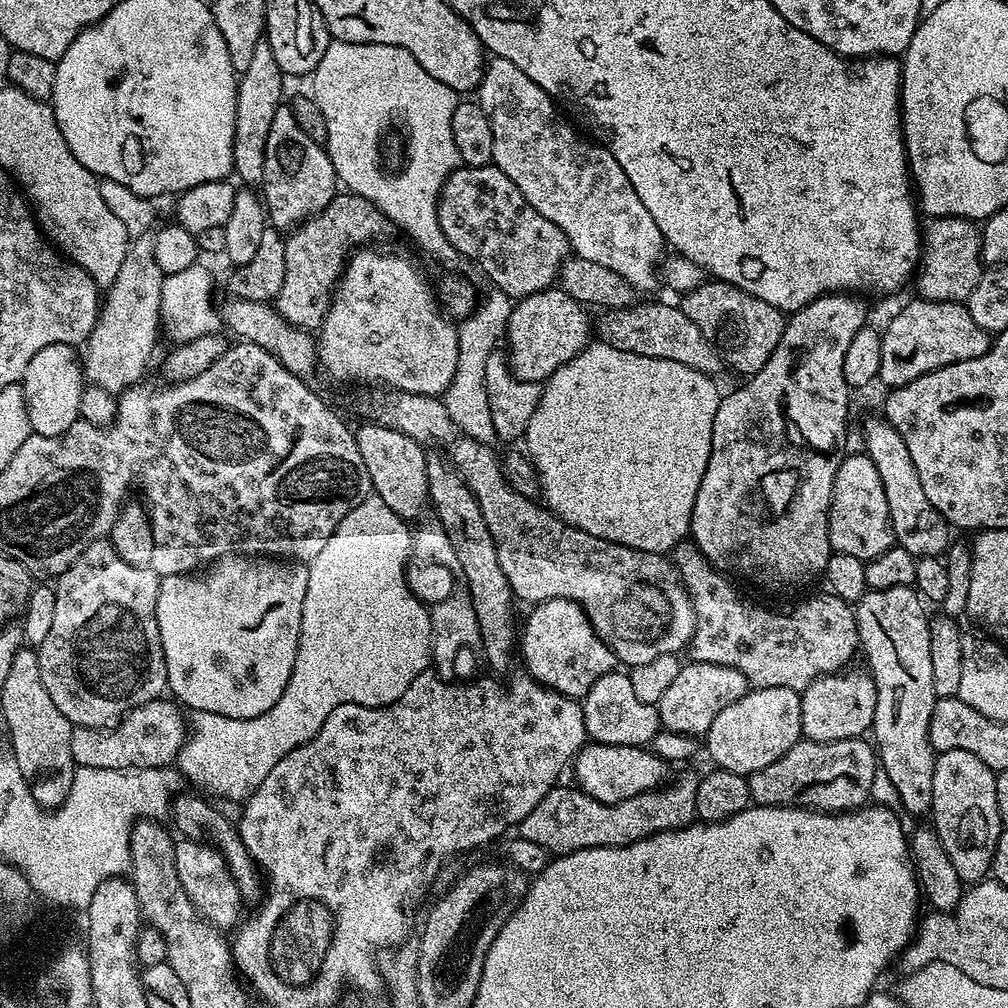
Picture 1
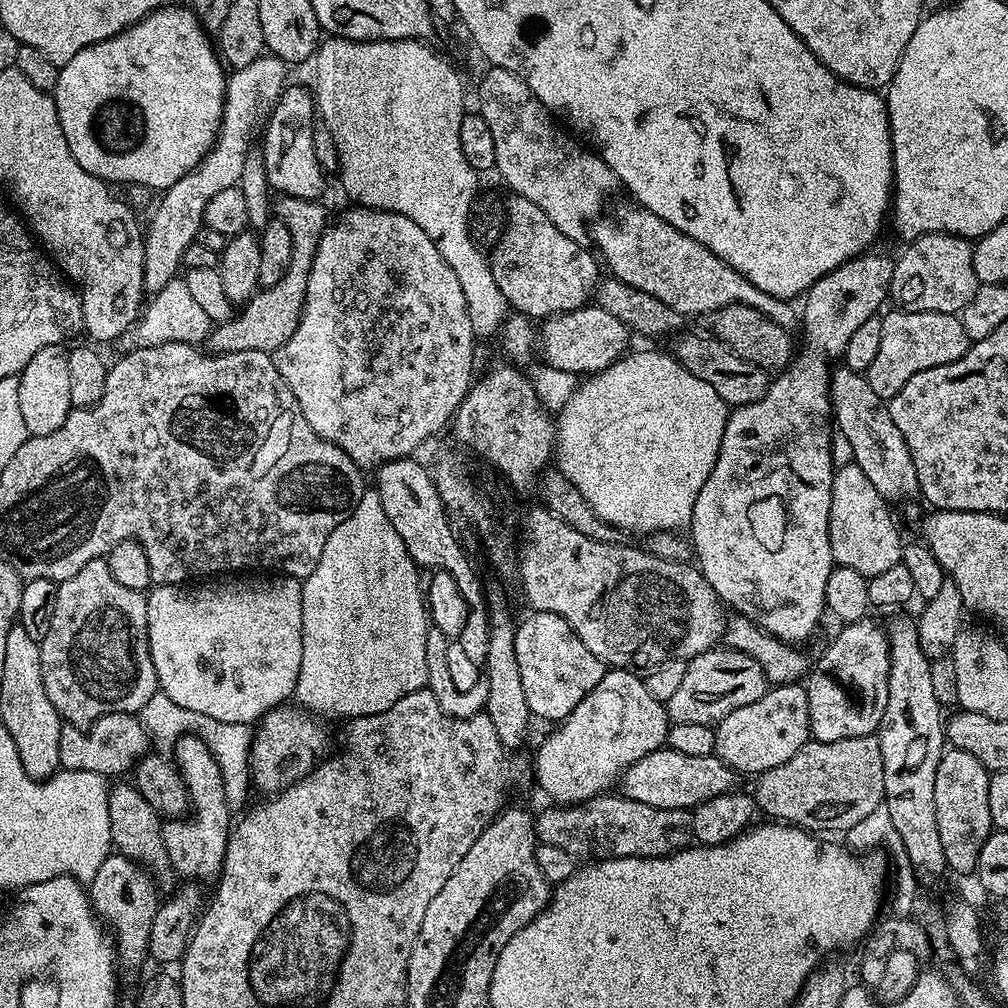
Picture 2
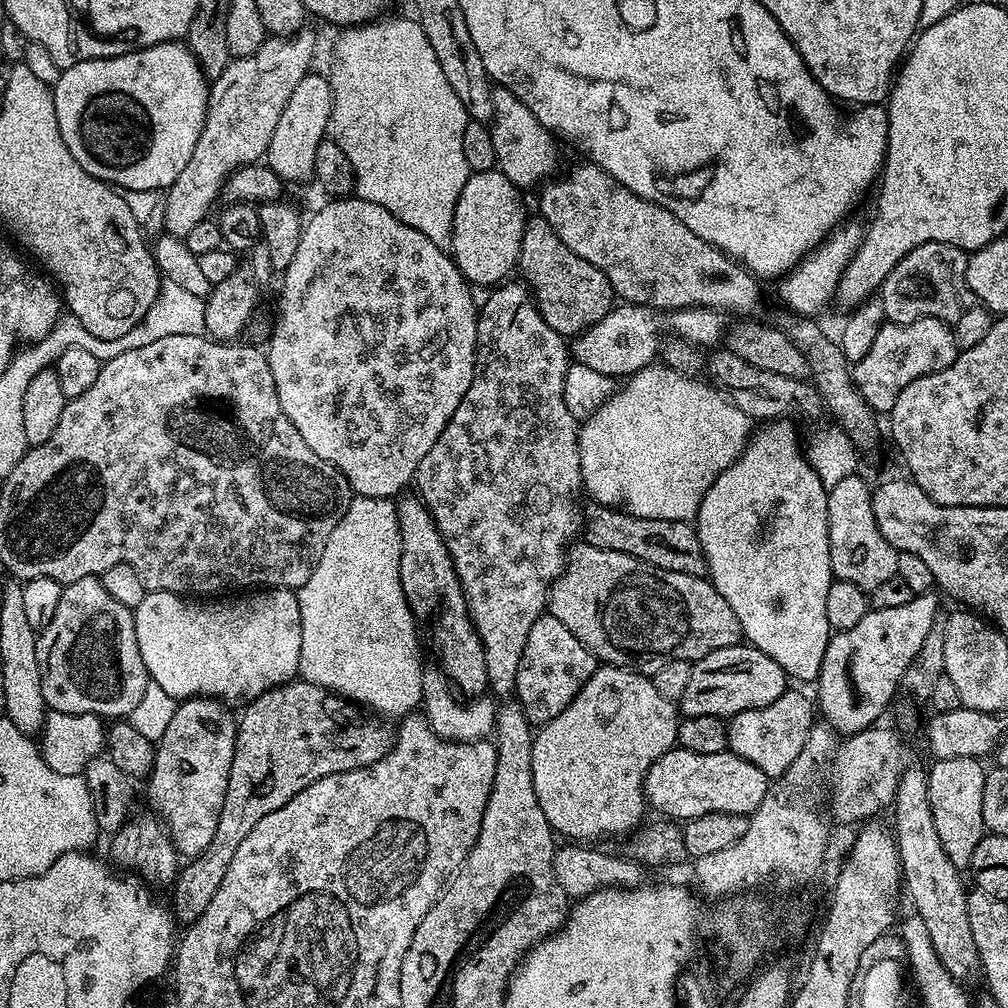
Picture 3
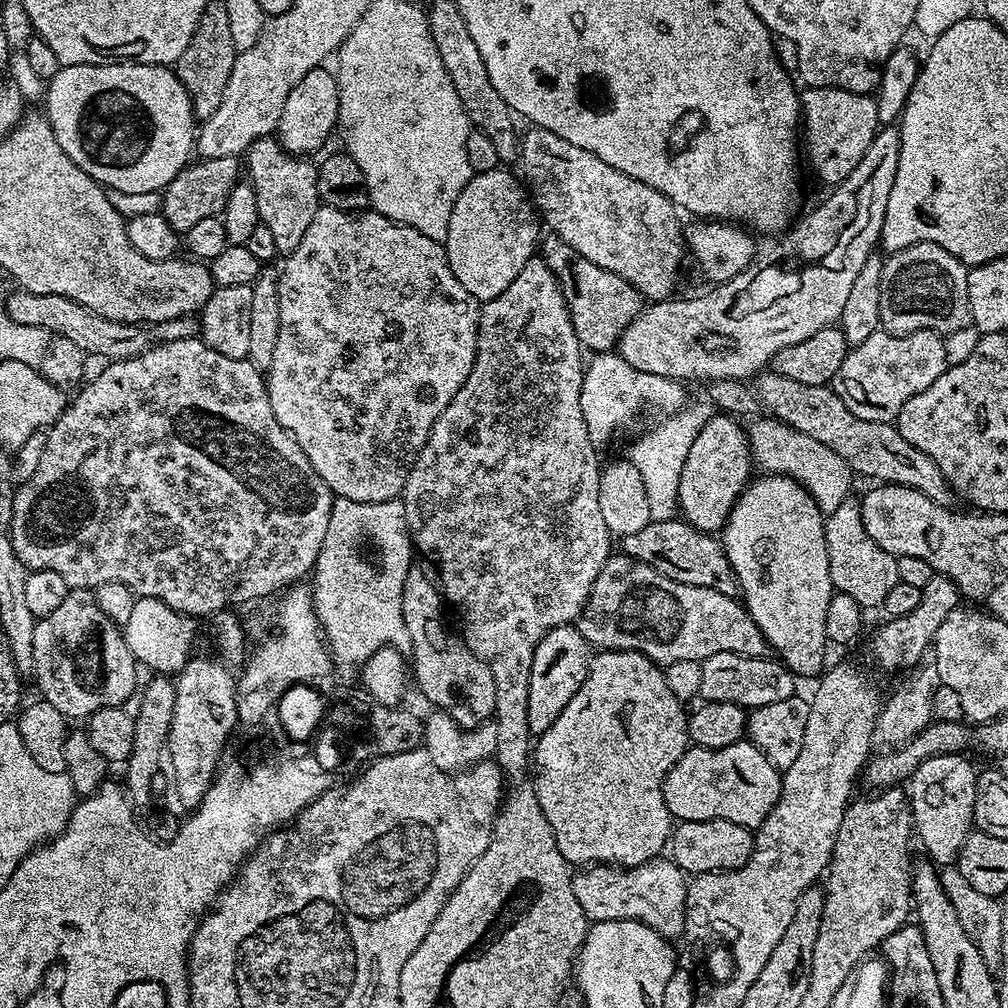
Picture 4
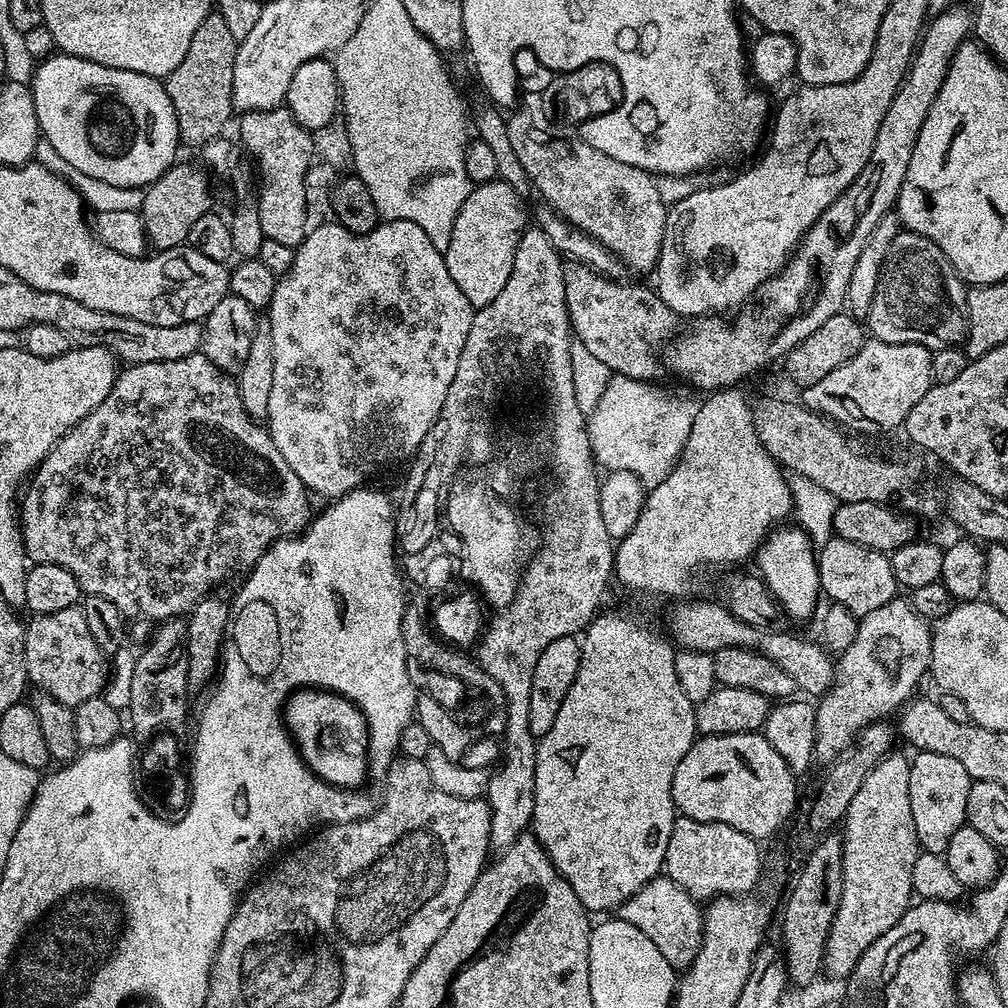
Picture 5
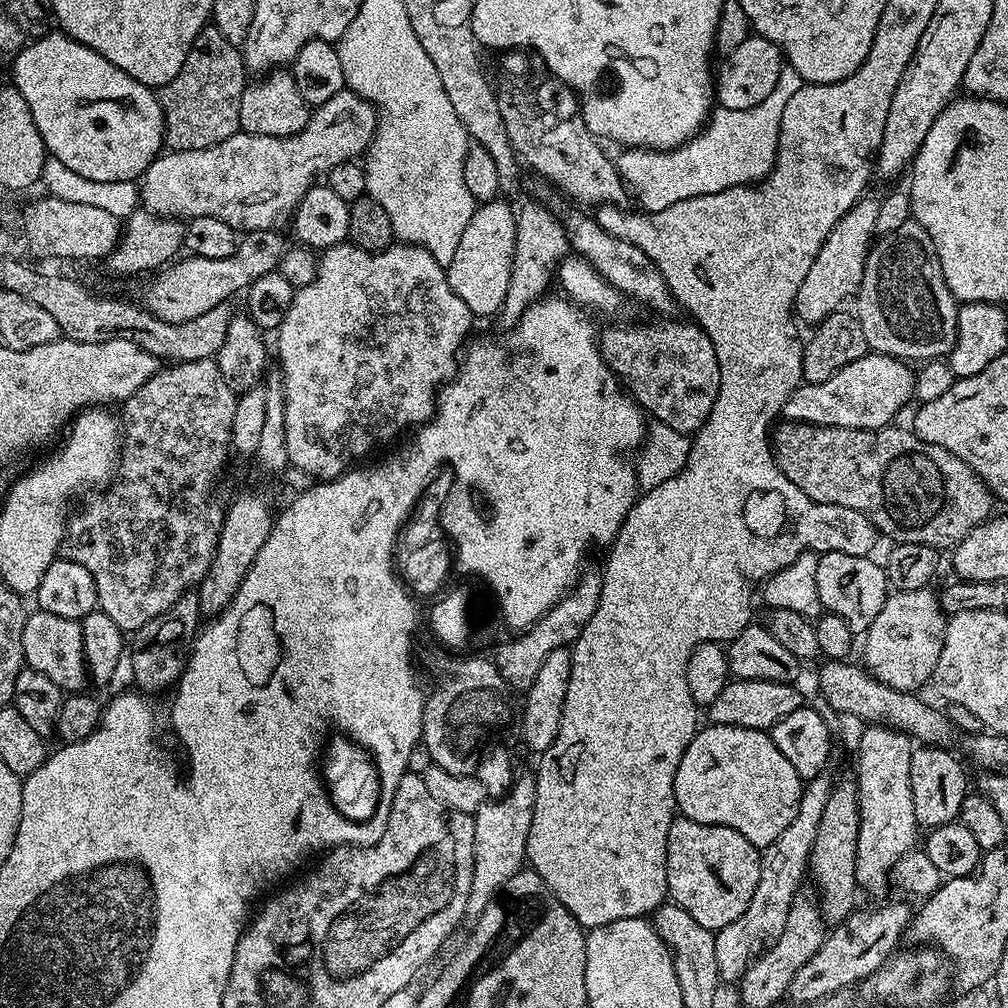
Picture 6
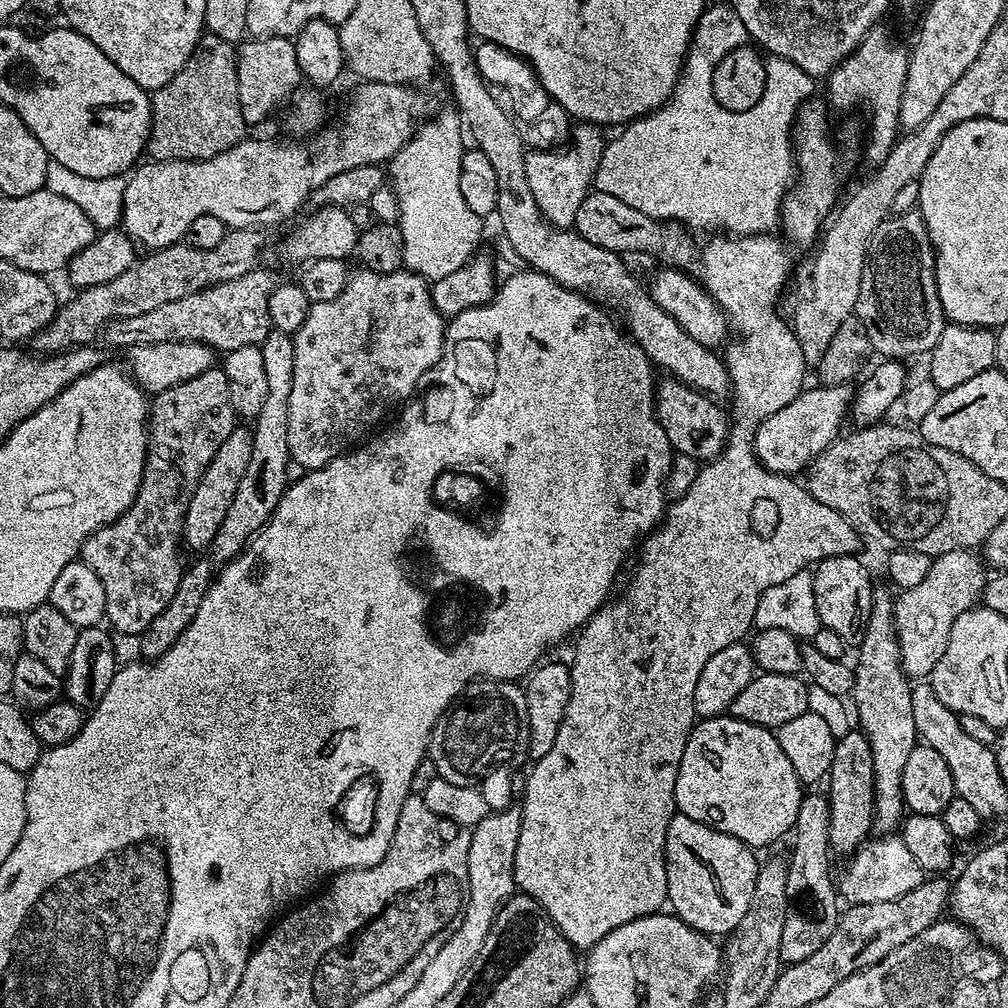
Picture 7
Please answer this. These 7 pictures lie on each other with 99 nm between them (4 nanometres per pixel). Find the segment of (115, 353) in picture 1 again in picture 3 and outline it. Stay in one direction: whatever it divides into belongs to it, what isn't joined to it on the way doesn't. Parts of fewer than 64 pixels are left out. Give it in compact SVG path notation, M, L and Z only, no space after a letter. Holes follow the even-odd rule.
M301 30L291 38L273 36L265 39L264 45L252 56L241 56L233 59L222 70L216 80L211 81L208 94L208 113L202 126L202 134L198 134L198 146L194 146L194 154L190 154L190 162L182 169L182 174L166 189L162 200L164 212L163 231L170 236L183 238L194 230L194 225L209 219L212 203L221 199L224 184L232 172L242 166L263 161L268 155L270 138L274 138L274 126L278 126L278 118L282 118L282 110L286 110L286 102L290 102L290 94L294 94L294 86L307 76L312 64L312 36L308 30Z

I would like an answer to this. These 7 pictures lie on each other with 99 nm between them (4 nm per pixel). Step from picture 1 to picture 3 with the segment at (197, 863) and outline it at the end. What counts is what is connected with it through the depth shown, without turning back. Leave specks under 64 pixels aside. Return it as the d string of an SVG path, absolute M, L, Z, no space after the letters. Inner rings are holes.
M193 696L179 701L174 718L170 718L170 726L166 726L166 734L162 734L162 738L154 744L156 757L152 775L147 781L148 796L156 803L155 811L166 825L177 853L184 858L195 858L204 852L214 838L214 830L218 830L218 814L222 814L222 806L226 802L230 766L234 762L238 723L237 717L228 713L228 708L227 703L213 700L210 696Z

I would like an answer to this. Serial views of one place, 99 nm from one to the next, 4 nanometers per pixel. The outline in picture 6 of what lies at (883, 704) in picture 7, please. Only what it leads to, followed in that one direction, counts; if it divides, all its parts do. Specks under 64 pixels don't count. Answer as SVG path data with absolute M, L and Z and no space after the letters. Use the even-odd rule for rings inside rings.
M882 724L865 727L860 736L860 753L856 756L856 793L858 794L858 854L856 855L856 883L872 896L880 896L890 888L892 868L899 860L913 851L918 844L918 825L914 814L914 794L910 790L910 758L914 741L912 737L896 728L886 728Z

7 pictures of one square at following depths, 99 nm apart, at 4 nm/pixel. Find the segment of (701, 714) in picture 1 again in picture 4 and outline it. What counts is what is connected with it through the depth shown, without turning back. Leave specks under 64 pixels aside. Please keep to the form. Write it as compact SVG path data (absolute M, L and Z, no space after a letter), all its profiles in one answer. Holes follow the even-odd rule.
M714 654L700 661L702 686L699 699L710 702L734 702L751 710L758 706L770 706L770 702L783 702L785 698L797 695L797 677L792 675L779 659L768 656L743 656L742 654Z

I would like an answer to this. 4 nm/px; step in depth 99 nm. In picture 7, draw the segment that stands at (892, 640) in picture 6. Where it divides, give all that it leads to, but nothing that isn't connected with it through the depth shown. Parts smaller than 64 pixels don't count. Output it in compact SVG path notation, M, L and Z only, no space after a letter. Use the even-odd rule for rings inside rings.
M954 550L935 557L926 579L919 586L903 589L895 597L900 665L909 678L931 677L934 666L938 666L938 658L946 654L950 626L954 626L958 614L981 603L986 583L984 568L985 561L975 551Z

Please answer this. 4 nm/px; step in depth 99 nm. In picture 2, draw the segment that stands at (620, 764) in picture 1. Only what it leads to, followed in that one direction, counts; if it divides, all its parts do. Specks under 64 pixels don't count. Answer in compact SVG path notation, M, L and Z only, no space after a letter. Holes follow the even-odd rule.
M665 746L646 754L646 758L638 758L638 762L629 766L618 781L618 788L628 800L646 802L646 806L658 806L662 810L691 810L710 798L718 798L718 794L733 791L735 780L738 780L737 773L726 767L715 754L693 758Z

